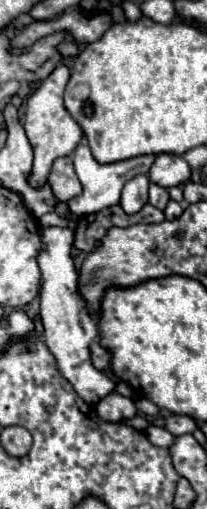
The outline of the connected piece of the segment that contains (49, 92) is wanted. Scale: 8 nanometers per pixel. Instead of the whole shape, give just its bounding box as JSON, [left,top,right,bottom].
[25,64,83,188]

